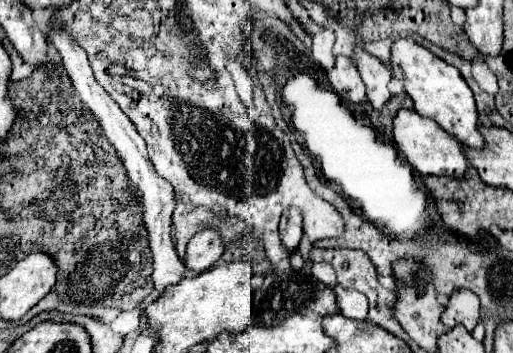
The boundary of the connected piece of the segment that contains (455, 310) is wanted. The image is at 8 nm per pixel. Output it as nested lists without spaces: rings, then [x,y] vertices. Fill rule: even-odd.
[[[456,289],[450,299],[448,305],[442,313],[442,323],[452,329],[454,325],[462,323],[468,331],[472,331],[480,321],[480,305],[478,305],[478,297],[468,291],[468,289]]]

